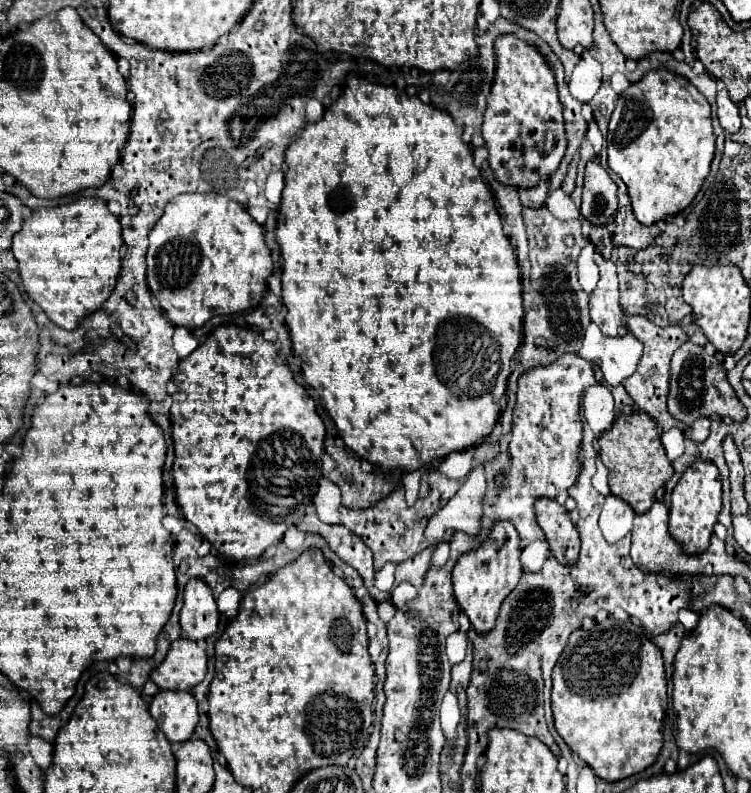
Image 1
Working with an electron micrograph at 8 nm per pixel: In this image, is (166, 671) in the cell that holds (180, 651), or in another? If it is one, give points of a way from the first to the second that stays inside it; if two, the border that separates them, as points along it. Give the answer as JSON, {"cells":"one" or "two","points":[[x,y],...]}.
{"cells":"one","points":[[172,661]]}

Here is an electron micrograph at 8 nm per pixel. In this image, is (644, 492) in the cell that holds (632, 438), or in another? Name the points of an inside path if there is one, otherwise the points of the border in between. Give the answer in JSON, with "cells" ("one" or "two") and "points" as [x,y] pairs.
{"cells":"one","points":[[645,471]]}

